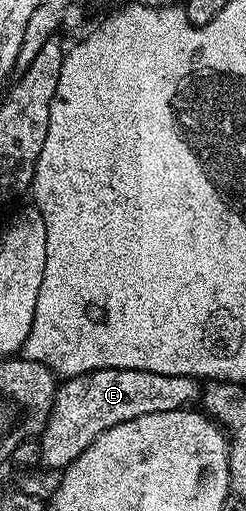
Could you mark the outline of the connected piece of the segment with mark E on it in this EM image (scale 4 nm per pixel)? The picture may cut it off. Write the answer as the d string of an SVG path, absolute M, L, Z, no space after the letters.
M93 370L87 374L77 374L75 378L67 378L55 389L53 408L38 442L41 465L50 470L63 469L108 428L127 423L136 416L151 415L152 412L187 409L201 399L201 391L201 383L195 378L164 376L143 370Z

